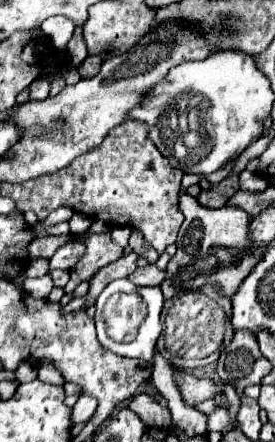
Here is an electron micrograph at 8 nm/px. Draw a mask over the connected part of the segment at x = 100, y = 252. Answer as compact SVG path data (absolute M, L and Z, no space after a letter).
M91 234L85 240L85 254L83 258L69 270L71 280L63 288L65 294L71 294L81 282L89 280L95 272L99 272L105 264L115 262L123 256L123 248L111 240L111 234Z

